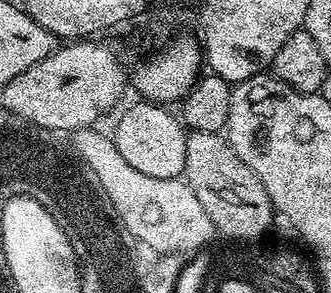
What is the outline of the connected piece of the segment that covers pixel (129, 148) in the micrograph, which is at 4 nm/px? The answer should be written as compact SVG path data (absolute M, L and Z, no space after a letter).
M136 102L140 104L132 104L125 111L119 113L119 132L114 139L118 153L130 166L141 173L149 175L152 178L172 179L175 180L183 173L185 158L185 129L177 120L177 117L168 113L167 107L154 104L151 102Z

